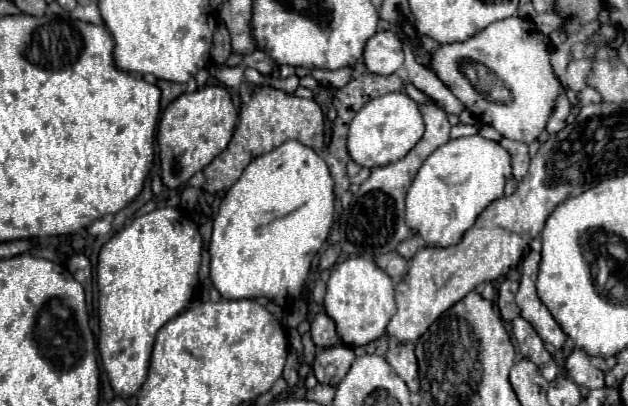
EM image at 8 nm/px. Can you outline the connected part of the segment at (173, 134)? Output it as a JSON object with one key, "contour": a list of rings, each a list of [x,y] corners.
{"contour":[[[210,85],[200,87],[194,93],[184,93],[170,103],[162,113],[158,125],[158,147],[162,159],[162,183],[166,187],[180,187],[194,173],[202,171],[216,155],[220,155],[234,131],[238,121],[238,111],[224,87]]]}

